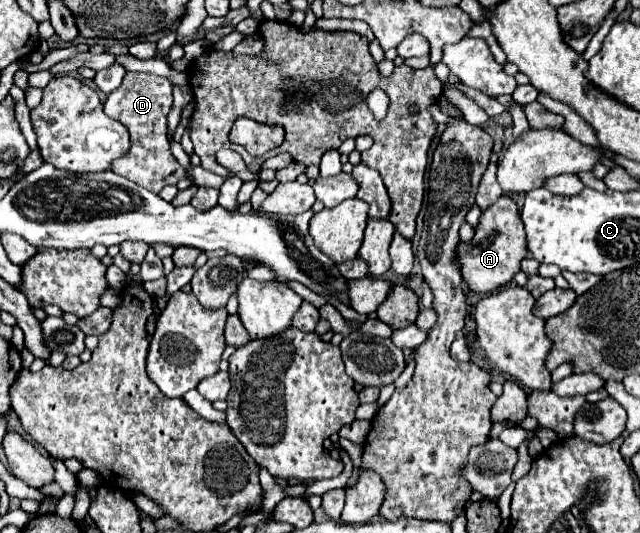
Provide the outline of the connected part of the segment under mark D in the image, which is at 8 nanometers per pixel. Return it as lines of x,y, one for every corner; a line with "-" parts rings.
126,72
122,84
112,90
104,102
104,112
114,120
122,122
130,130
130,152
116,160
112,172
136,182
138,186
160,192
168,184
178,184
182,178
192,178
198,186
220,188
220,176
204,170
202,166
190,166
188,170
178,164
178,160
170,154
170,144
166,138
166,116
172,106
172,84
166,78
146,72

